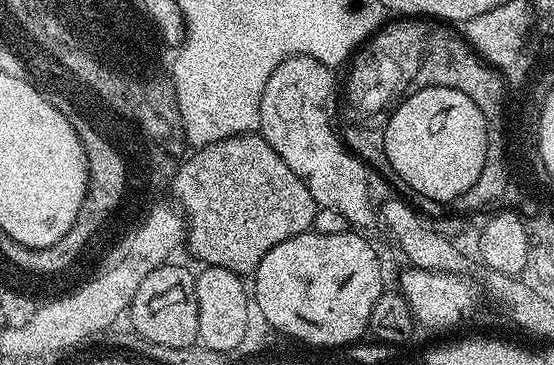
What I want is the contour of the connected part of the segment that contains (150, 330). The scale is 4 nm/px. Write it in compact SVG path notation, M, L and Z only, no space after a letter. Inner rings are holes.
M166 263L160 265L135 291L127 317L133 320L132 332L162 347L183 348L197 345L199 341L199 303L195 295L197 279L194 270L185 265Z

